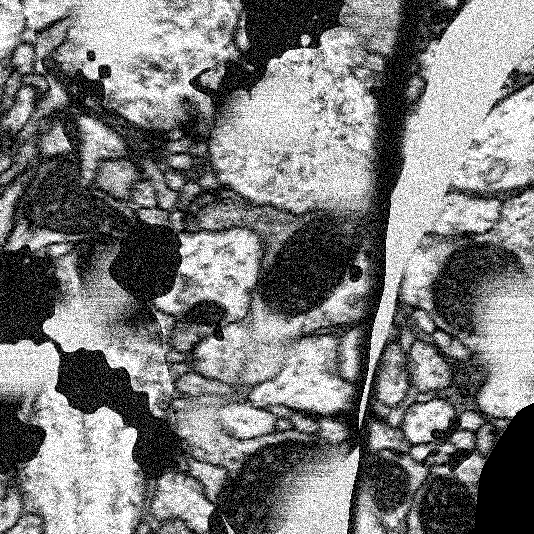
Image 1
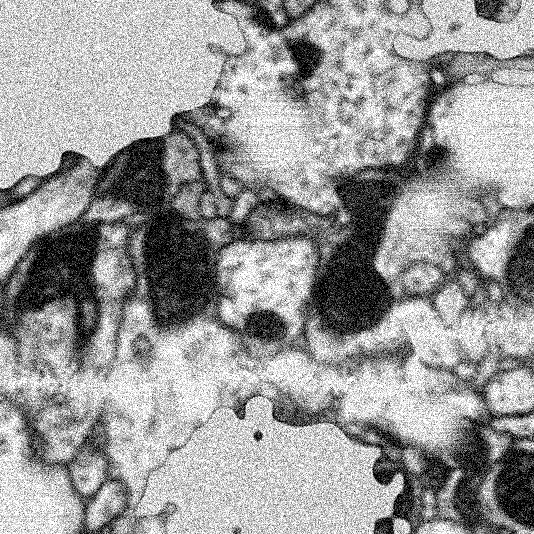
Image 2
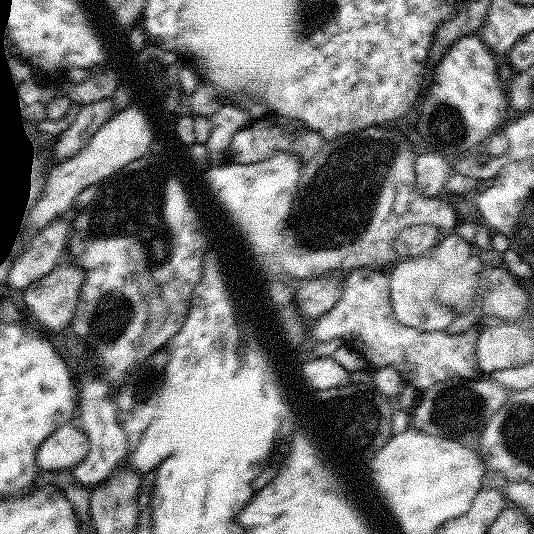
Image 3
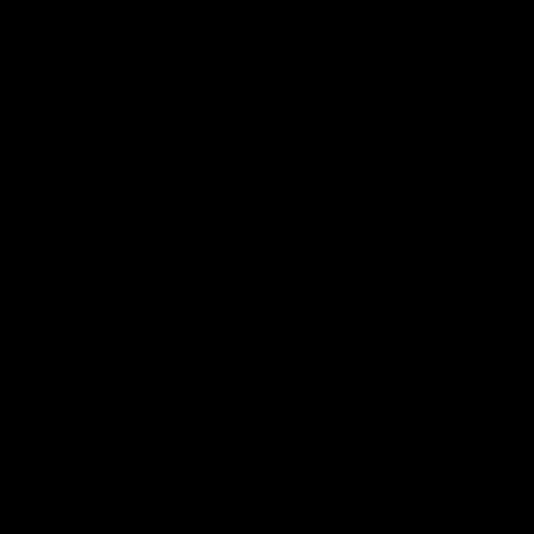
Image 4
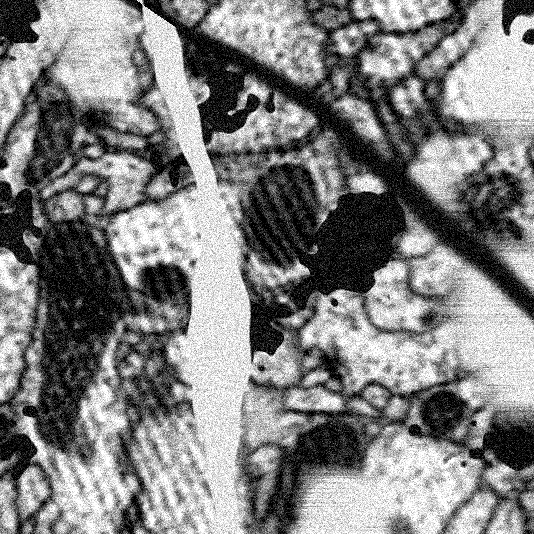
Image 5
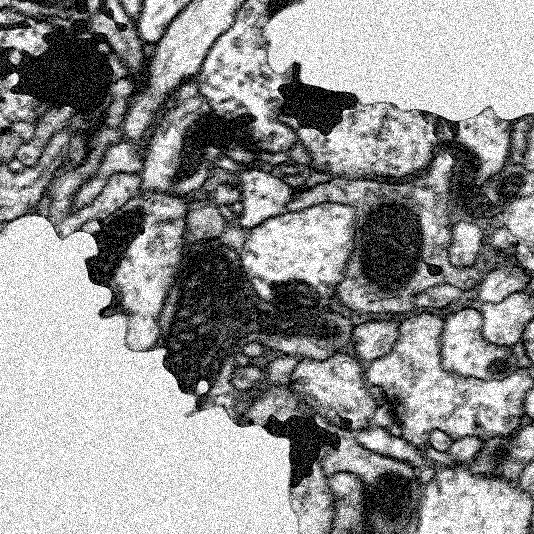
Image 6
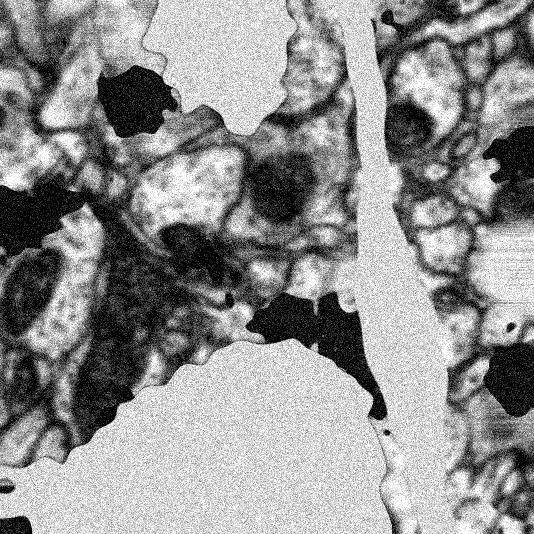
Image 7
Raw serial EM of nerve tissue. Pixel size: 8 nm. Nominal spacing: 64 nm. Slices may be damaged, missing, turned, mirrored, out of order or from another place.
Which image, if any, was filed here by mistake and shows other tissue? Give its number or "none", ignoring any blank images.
none

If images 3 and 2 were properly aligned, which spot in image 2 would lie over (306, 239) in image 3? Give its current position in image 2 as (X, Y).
(333, 314)

